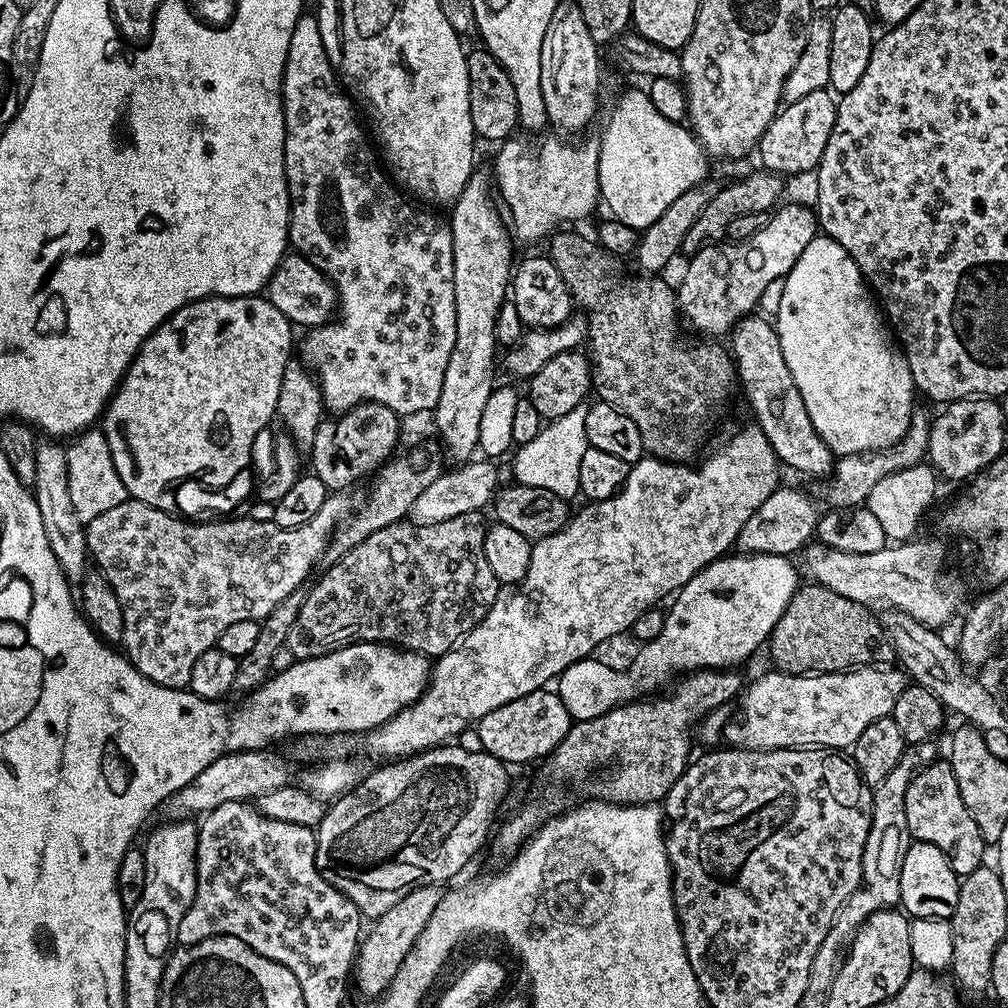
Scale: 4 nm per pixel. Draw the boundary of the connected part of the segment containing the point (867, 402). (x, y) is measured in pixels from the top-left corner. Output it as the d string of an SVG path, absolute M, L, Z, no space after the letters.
M818 234L812 239L810 246L806 246L806 250L802 250L802 258L798 258L798 262L794 262L794 266L788 271L788 275L784 277L783 281L782 298L784 304L778 306L774 317L776 333L782 342L782 358L786 358L786 366L790 366L790 374L794 374L798 394L802 394L802 402L806 402L806 414L810 414L810 422L814 426L814 430L818 430L822 442L826 442L826 446L830 446L830 450L837 457L858 456L866 452L883 452L885 448L893 448L908 432L914 411L912 399L917 399L918 393L910 374L908 360L898 347L897 341L886 323L886 317L878 307L864 276L854 262L854 258L850 258L850 254L846 254L842 245L831 240L829 236Z

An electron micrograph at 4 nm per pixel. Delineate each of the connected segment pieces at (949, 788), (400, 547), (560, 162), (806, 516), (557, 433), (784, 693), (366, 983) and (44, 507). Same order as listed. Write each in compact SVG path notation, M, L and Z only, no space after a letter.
M937 758L925 764L910 786L906 786L906 826L913 841L938 846L961 878L985 863L986 845L978 830L978 822L974 822L970 810L966 810L966 802L962 802L962 794L958 794L958 782L947 759Z
M471 512L470 514L458 514L458 518L449 518L444 522L436 522L434 525L418 525L411 522L391 524L378 530L378 534L370 534L370 538L358 542L358 546L354 546L354 550L347 552L338 562L327 565L323 569L325 572L321 574L320 581L312 589L307 589L298 618L294 618L294 626L290 626L286 645L290 654L296 660L309 660L330 654L335 648L343 648L346 644L361 642L390 644L397 648L407 648L410 652L420 652L429 658L438 658L449 652L465 634L474 630L474 626L478 626L478 622L482 622L482 618L486 618L490 606L494 606L496 596L502 591L500 581L494 578L494 570L490 570L490 562L486 562L484 543L488 528L482 517L480 512Z
M540 134L535 138L524 138L528 140L516 140L517 138L509 138L499 145L500 153L496 156L496 176L494 172L494 180L498 185L498 196L501 201L505 200L506 203L512 204L512 220L510 216L510 224L513 229L516 228L524 236L529 236L532 240L540 240L543 238L551 237L552 233L564 226L572 226L575 220L584 220L596 208L596 203L601 203L602 197L600 194L600 179L598 178L598 162L600 161L600 146L595 139L584 140L581 144L571 144L571 139L565 138L560 134L552 134L556 136L548 136L549 134Z
M777 486L770 498L766 498L766 502L762 502L762 506L750 514L746 526L742 526L735 542L735 547L741 553L750 556L774 554L791 557L792 552L799 553L816 536L818 511L812 505L811 498L796 488L784 487Z
M587 403L574 406L570 414L562 414L562 418L547 421L541 427L538 438L519 445L515 449L512 460L512 472L515 483L525 484L538 490L550 490L550 494L558 494L563 500L571 501L580 490L578 469L582 466L582 454L586 454L588 439L586 438Z
M865 666L846 672L821 672L807 676L792 676L789 672L771 670L765 676L747 685L743 693L744 705L740 708L740 725L729 723L726 728L729 741L739 741L749 750L770 748L826 748L829 750L848 750L855 744L858 734L883 716L891 716L898 694L907 688L910 680L896 666Z
M438 884L410 890L410 894L394 902L394 906L386 910L386 914L371 921L372 929L369 932L367 929L363 933L354 961L354 988L357 988L362 995L380 998L388 991L398 970L404 964L406 954L414 946L415 939L422 933L423 928L430 921L430 916L437 909L441 895L442 888Z
M60 442L44 443L41 443L36 450L38 470L35 471L34 495L42 514L42 524L46 526L46 538L50 542L50 548L54 550L54 556L58 558L69 581L80 582L90 568L88 534L86 525L79 520L78 513L74 510L73 499L70 498L70 474L67 473L68 449Z

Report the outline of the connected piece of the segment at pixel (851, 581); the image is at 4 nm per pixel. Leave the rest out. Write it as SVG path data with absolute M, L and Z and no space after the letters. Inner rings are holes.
M913 538L907 542L896 542L891 546L886 546L882 550L874 550L870 554L850 554L849 552L843 552L842 550L834 550L828 548L826 545L819 542L812 542L803 549L802 557L804 556L804 568L802 564L802 572L804 572L809 581L814 584L821 584L826 586L830 590L834 590L834 594L842 594L842 598L850 598L854 602L865 606L877 606L876 604L884 604L880 606L887 606L888 608L897 608L902 610L906 614L910 614L910 618L914 618L919 624L924 624L927 628L935 628L937 630L943 629L943 624L948 624L952 619L957 616L958 613L965 607L964 604L964 592L960 589L960 584L954 577L948 573L948 552L944 549L944 544L940 540L920 540L921 538Z

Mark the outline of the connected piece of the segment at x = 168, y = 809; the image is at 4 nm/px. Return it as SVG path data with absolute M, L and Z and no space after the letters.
M245 750L243 752L228 752L218 757L198 778L194 778L182 790L178 790L163 805L169 821L192 820L203 817L213 812L222 802L245 802L255 801L262 794L270 794L270 790L278 790L281 786L289 783L288 764L280 756L275 756L272 750Z

